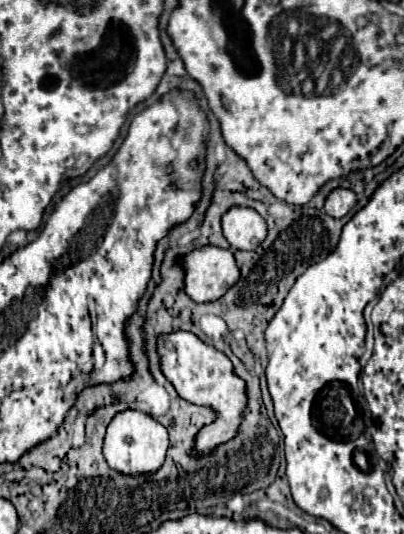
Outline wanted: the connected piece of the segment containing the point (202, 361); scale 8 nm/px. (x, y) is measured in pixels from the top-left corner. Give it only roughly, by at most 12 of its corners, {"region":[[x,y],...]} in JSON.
{"region":[[194,333],[158,335],[164,377],[194,405],[214,407],[194,451],[236,435],[246,385],[230,359]]}

